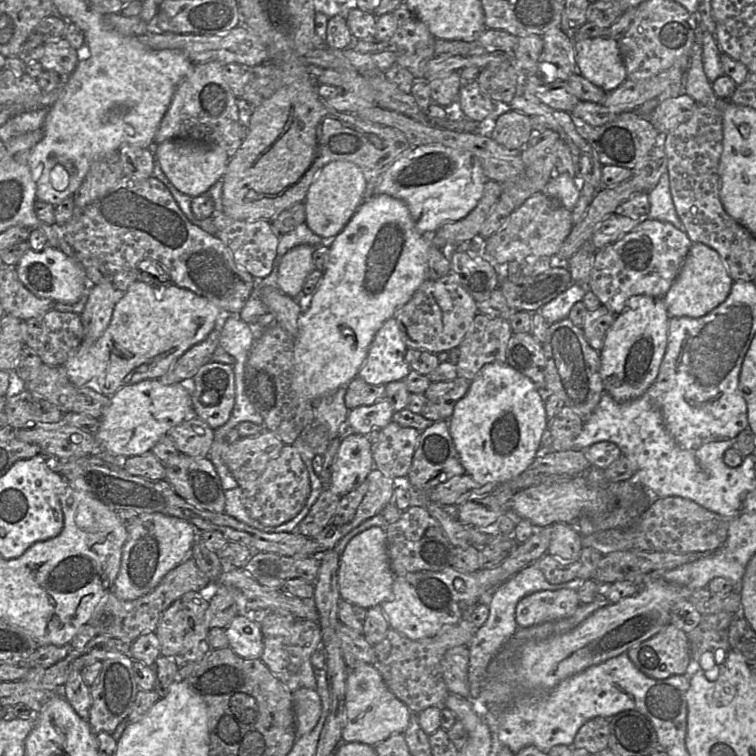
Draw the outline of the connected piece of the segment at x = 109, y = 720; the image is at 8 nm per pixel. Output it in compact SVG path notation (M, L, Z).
M120 654L102 661L102 668L97 680L90 686L91 706L88 722L94 734L107 732L112 734L125 720L133 708L140 688L135 682L134 660L129 654Z

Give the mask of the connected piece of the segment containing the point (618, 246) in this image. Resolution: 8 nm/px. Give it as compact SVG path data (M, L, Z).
M641 219L632 231L596 252L587 289L597 296L601 305L615 315L625 310L626 302L632 296L663 298L676 280L692 245L685 231L678 230L671 223Z

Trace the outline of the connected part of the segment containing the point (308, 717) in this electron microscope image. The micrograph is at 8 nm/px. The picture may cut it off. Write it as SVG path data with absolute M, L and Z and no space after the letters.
M300 688L292 692L292 695L298 738L310 733L315 728L321 716L322 704L315 689Z

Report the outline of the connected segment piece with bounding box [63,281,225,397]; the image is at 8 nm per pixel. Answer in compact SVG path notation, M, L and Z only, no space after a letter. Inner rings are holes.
M135 281L121 294L104 333L93 343L83 340L63 367L69 380L76 387L90 387L111 397L126 385L136 384L145 379L162 378L182 354L203 341L219 326L224 315L219 307L188 289L174 284L150 285ZM123 314L127 315L126 322L122 319Z

